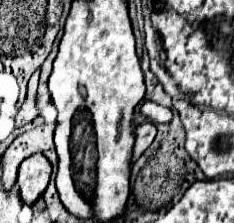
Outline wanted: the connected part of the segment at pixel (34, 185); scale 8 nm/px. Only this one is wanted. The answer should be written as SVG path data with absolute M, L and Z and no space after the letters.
M35 153L27 157L19 167L19 189L21 199L27 205L33 205L45 191L51 179L51 163L45 155Z

